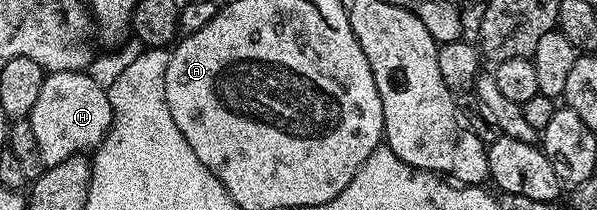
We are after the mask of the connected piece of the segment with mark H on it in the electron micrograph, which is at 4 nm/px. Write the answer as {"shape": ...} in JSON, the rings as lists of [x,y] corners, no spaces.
{"shape":[[[53,71],[43,76],[41,93],[30,113],[33,137],[41,149],[44,168],[61,165],[74,155],[94,152],[111,127],[111,102],[107,87],[87,71]]]}

